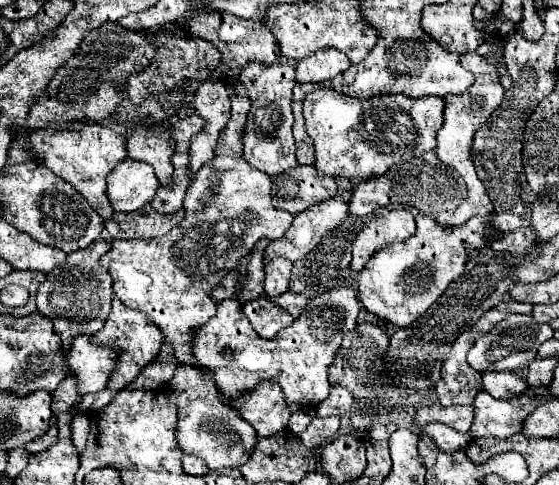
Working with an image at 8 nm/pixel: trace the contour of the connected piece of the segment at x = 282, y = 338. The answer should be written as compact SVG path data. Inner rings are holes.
M342 285L312 297L292 326L282 329L270 341L252 331L250 322L242 313L242 305L236 299L224 299L216 305L216 315L210 317L210 321L192 329L190 351L202 365L208 365L212 373L216 373L216 387L224 405L230 407L230 399L238 399L238 395L252 391L258 383L270 381L282 387L288 409L296 413L302 407L316 407L326 399L330 391L328 365L342 343L342 335L356 327L358 307L356 289L352 285ZM224 347L232 349L232 357L222 357Z

